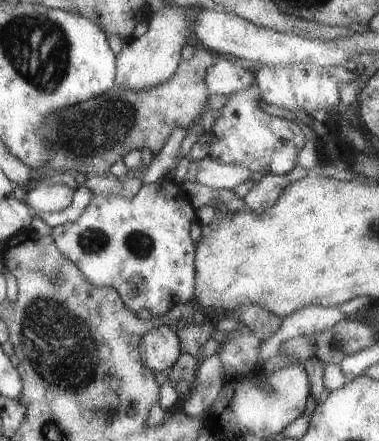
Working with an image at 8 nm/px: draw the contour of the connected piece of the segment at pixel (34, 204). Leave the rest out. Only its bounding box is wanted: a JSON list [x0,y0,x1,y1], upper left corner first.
[24,184,73,213]

